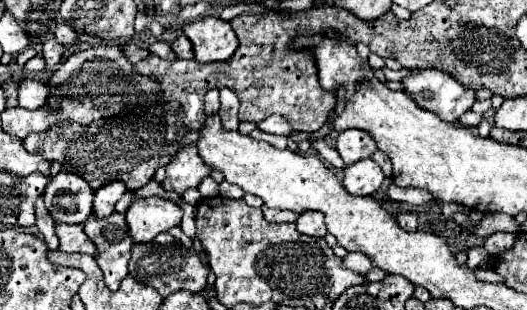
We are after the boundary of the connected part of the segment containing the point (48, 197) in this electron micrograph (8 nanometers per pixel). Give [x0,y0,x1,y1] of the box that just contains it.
[44,171,94,223]

